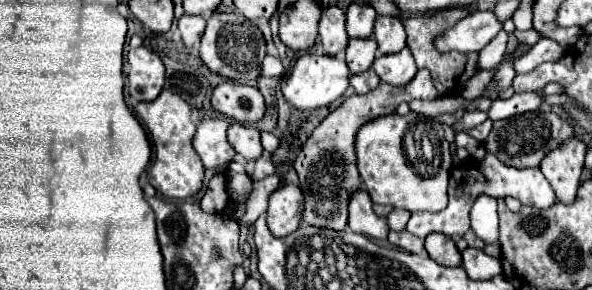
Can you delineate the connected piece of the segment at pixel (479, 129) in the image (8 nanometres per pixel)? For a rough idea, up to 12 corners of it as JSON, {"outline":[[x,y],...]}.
{"outline":[[493,121],[469,129],[467,133],[483,143],[491,131]]}

